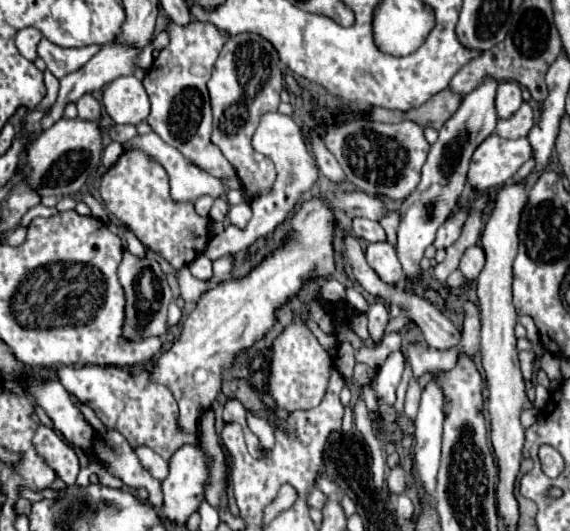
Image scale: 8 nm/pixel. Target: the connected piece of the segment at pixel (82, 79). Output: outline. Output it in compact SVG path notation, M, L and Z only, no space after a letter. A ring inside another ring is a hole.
M121 43L115 45L105 45L85 67L81 67L79 71L73 71L69 75L65 75L63 79L59 79L59 93L57 93L57 103L53 103L53 111L49 111L49 115L45 115L45 119L41 119L41 131L49 129L53 123L57 123L63 117L63 109L67 107L67 103L77 103L77 99L81 99L87 93L93 93L97 89L101 89L103 85L111 83L113 79L121 77L121 75L133 75L135 73L135 57L139 55L139 49L133 47L123 47Z

